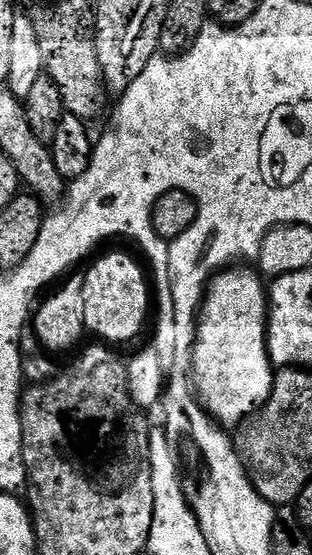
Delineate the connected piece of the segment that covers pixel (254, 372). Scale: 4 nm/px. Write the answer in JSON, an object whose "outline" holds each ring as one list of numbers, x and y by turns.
{"outline":[[236,266,231,270,221,271,212,277,204,297,204,303,198,313,196,326,196,343,192,348,191,375,196,376,196,392,202,403,217,425,236,424,240,426,256,415,258,409,268,400,272,392,274,365,268,357,268,310,269,297,266,295,266,284,255,271,243,272,243,267]]}

